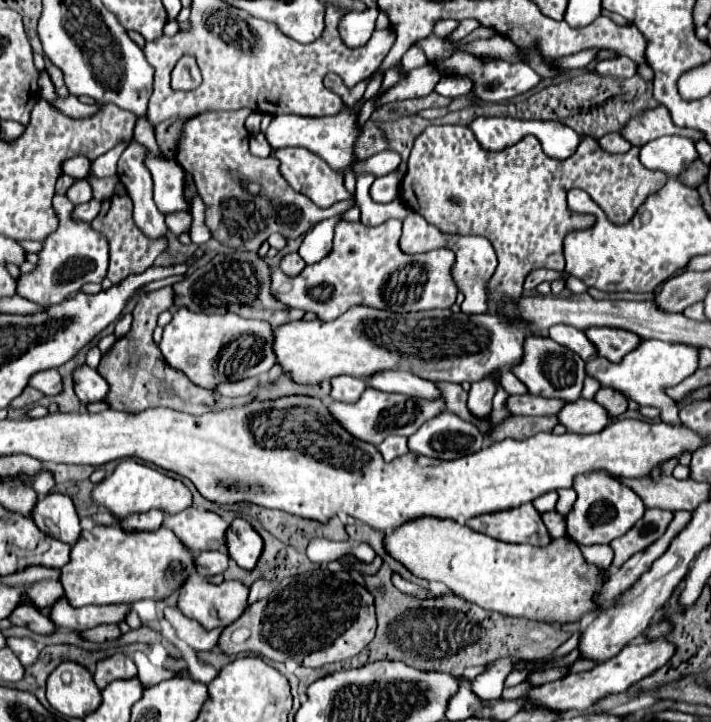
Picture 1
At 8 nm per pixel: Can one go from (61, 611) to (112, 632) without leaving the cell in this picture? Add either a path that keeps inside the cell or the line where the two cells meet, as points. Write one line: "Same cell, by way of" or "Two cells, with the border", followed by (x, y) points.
Two cells, with the border (80, 633), (84, 630), (95, 628), (96, 626), (112, 624), (118, 625)

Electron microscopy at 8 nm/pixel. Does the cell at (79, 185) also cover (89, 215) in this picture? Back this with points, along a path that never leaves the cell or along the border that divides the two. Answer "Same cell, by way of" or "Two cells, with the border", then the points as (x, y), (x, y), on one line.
Two cells, with the border (75, 205), (78, 206), (81, 204), (86, 204), (90, 202), (93, 198)

